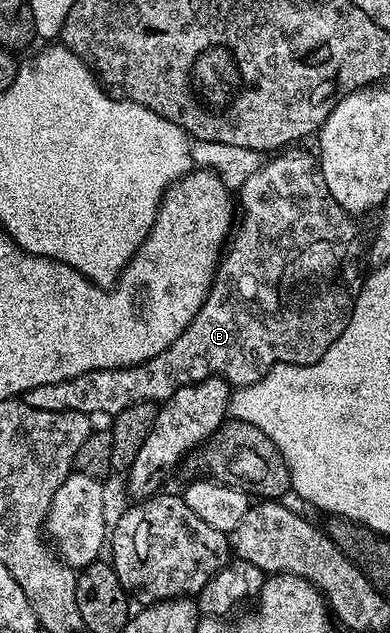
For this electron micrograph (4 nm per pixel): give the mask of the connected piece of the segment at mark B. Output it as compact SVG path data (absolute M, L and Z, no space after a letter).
M292 149L279 154L277 157L269 158L272 160L269 163L267 160L258 169L258 173L251 175L238 189L238 215L239 218L242 217L244 220L241 223L239 220L238 226L235 228L234 234L231 236L230 242L223 252L218 268L219 274L221 276L228 275L228 279L220 277L212 284L212 292L206 297L202 309L196 314L194 321L182 333L182 337L178 337L178 341L174 341L174 345L170 345L170 349L166 349L161 355L154 357L150 361L140 363L137 367L115 367L112 371L91 371L82 377L58 381L54 385L40 385L38 389L30 389L23 395L24 403L34 409L81 411L82 414L89 417L96 417L96 414L101 411L104 415L115 417L120 412L130 409L139 403L163 404L164 400L169 399L178 389L203 379L226 377L233 388L249 387L258 381L262 381L266 377L266 373L273 371L279 363L293 363L299 367L305 367L322 359L326 349L330 349L330 345L334 345L334 341L338 341L338 337L342 337L342 333L348 324L348 319L352 316L354 295L353 292L348 292L348 287L344 284L343 277L340 276L340 266L343 265L344 258L348 255L348 250L356 243L357 220L346 209L342 209L342 205L338 205L338 201L334 201L330 189L326 189L326 181L320 172L317 156L313 152L311 155L308 151L296 150L300 149Z

